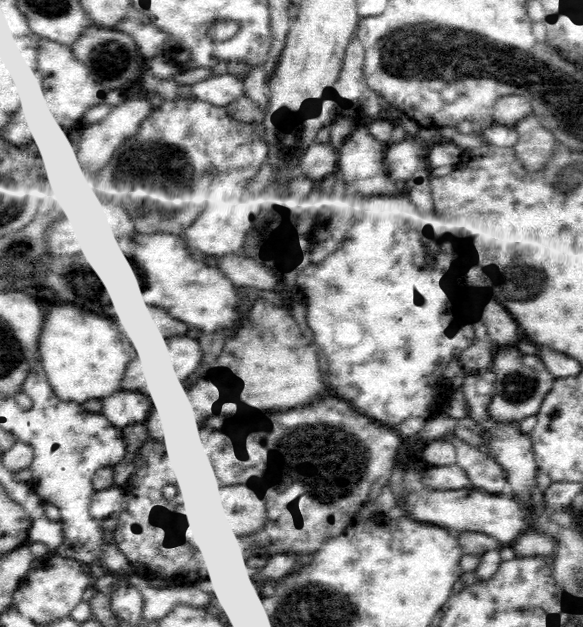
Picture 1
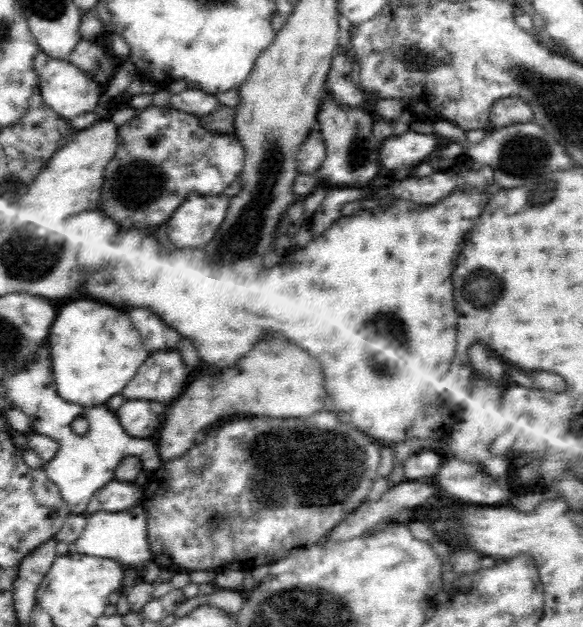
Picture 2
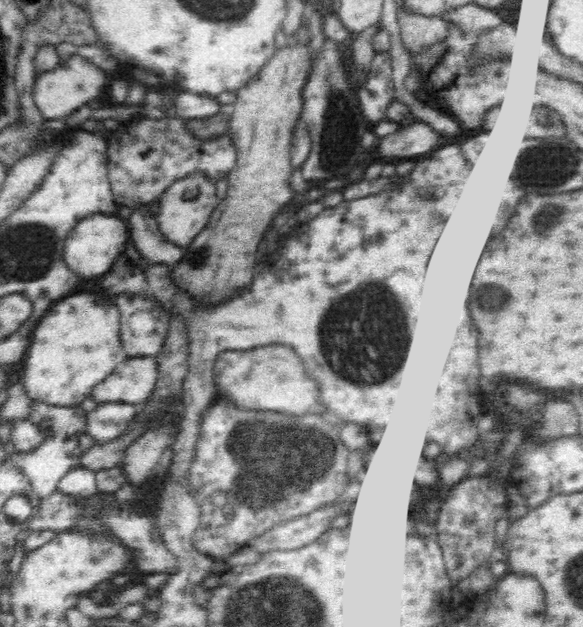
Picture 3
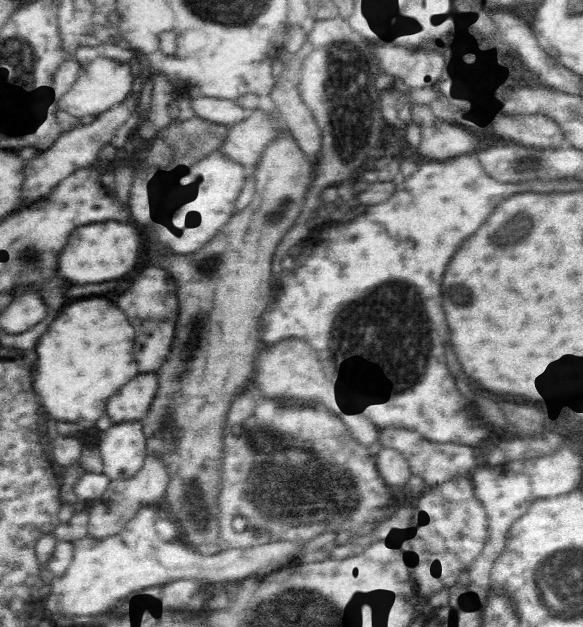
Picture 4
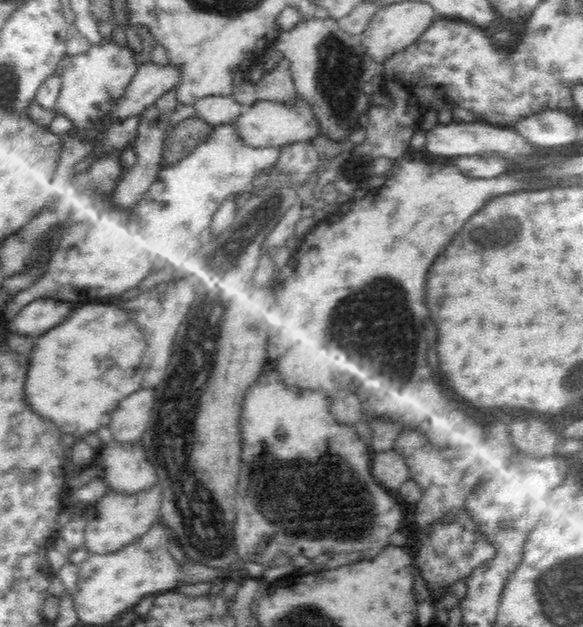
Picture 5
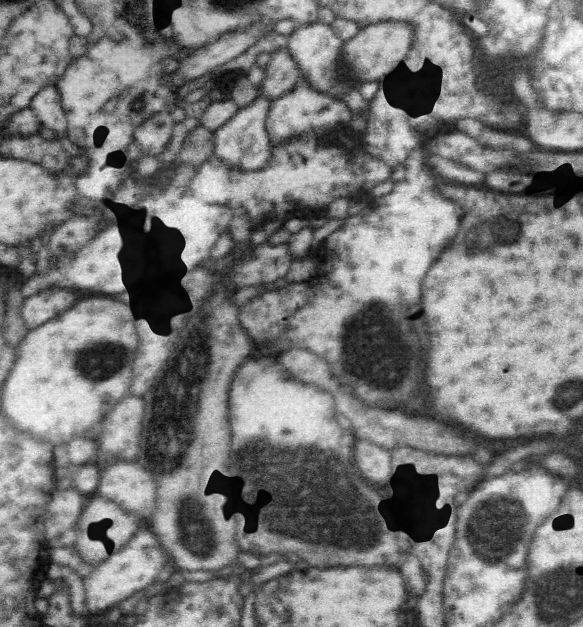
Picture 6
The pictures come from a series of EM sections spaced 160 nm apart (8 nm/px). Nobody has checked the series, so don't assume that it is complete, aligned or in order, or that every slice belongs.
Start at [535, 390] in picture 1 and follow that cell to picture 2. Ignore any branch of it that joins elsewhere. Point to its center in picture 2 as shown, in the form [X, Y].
[470, 441]

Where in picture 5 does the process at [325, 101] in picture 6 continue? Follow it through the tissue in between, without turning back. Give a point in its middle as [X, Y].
[264, 125]

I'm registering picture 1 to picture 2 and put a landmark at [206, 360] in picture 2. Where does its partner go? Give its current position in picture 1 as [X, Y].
[217, 352]

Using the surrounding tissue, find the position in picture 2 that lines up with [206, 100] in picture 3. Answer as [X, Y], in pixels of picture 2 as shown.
[208, 99]

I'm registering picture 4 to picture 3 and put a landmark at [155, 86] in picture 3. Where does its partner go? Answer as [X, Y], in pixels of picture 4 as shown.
[168, 89]

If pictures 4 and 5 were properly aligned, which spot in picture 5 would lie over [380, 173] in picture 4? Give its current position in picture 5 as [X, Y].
[373, 169]

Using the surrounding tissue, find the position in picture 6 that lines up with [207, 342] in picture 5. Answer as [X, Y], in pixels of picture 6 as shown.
[200, 338]

